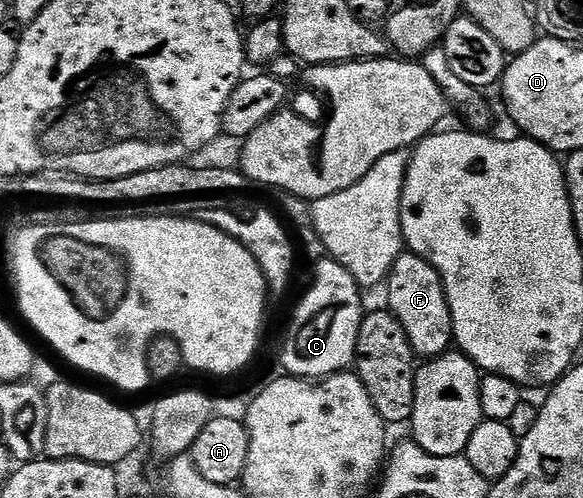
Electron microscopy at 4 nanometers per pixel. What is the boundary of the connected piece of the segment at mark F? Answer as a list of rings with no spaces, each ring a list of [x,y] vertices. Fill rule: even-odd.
[[[407,250],[400,253],[386,281],[388,304],[392,315],[398,318],[413,353],[420,358],[441,356],[453,347],[452,311],[440,281],[440,275],[421,256]]]

